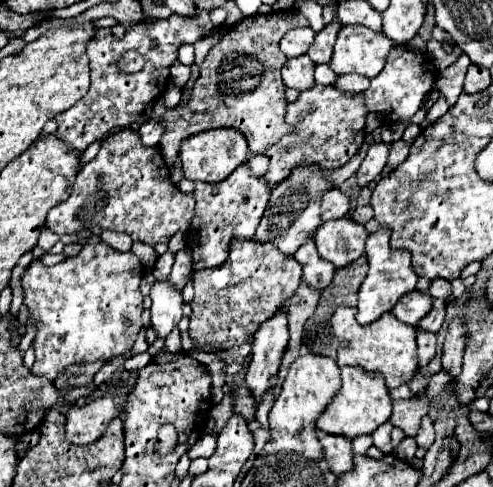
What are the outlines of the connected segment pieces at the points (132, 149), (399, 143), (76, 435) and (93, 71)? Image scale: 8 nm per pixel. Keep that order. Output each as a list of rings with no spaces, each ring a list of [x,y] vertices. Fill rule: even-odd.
[[[134,130],[110,134],[94,160],[76,174],[68,200],[56,204],[46,218],[46,226],[62,234],[84,228],[104,228],[130,234],[144,244],[168,242],[176,232],[188,230],[194,218],[194,194],[180,192],[170,180],[170,170],[156,146],[144,146]]]
[[[396,140],[390,144],[390,156],[388,156],[388,166],[394,170],[398,168],[398,164],[402,164],[406,160],[410,152],[410,144],[404,142],[404,140]]]
[[[124,372],[118,390],[110,396],[96,398],[82,408],[70,408],[66,414],[66,440],[74,444],[90,444],[102,436],[108,422],[118,416],[118,404],[136,382],[136,374]]]
[[[172,14],[166,20],[154,20],[154,22],[136,22],[130,26],[122,40],[118,40],[114,34],[100,34],[88,42],[86,54],[90,58],[90,90],[88,94],[78,100],[72,108],[60,112],[54,120],[58,122],[56,138],[70,144],[76,154],[82,154],[92,142],[104,138],[112,128],[124,128],[138,120],[138,116],[144,112],[144,108],[162,96],[166,90],[168,78],[170,78],[170,66],[176,62],[178,48],[182,44],[194,44],[200,36],[204,36],[204,30],[200,30],[196,18],[176,16]],[[136,50],[144,56],[144,68],[136,74],[126,74],[118,68],[118,60],[124,52]]]

